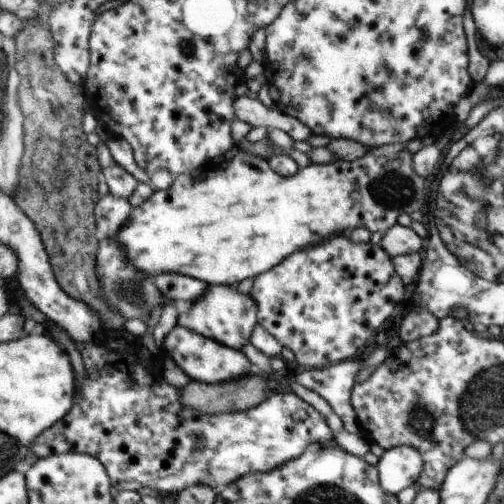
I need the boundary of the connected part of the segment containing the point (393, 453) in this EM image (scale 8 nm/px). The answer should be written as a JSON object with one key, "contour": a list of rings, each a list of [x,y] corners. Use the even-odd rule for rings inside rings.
{"contour":[[[398,446],[384,451],[375,467],[384,490],[397,496],[401,490],[416,485],[423,460],[416,448]]]}

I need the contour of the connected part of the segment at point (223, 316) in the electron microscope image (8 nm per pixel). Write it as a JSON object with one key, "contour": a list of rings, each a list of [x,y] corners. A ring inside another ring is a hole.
{"contour":[[[212,286],[204,300],[178,317],[177,324],[216,339],[224,343],[224,346],[243,350],[251,342],[252,334],[259,325],[259,302],[251,292],[242,293],[234,286]]]}

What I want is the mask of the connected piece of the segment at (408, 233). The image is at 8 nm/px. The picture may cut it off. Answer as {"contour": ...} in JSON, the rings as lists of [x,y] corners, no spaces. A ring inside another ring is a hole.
{"contour":[[[396,224],[383,234],[379,246],[394,259],[395,256],[421,253],[422,240],[412,228]]]}

